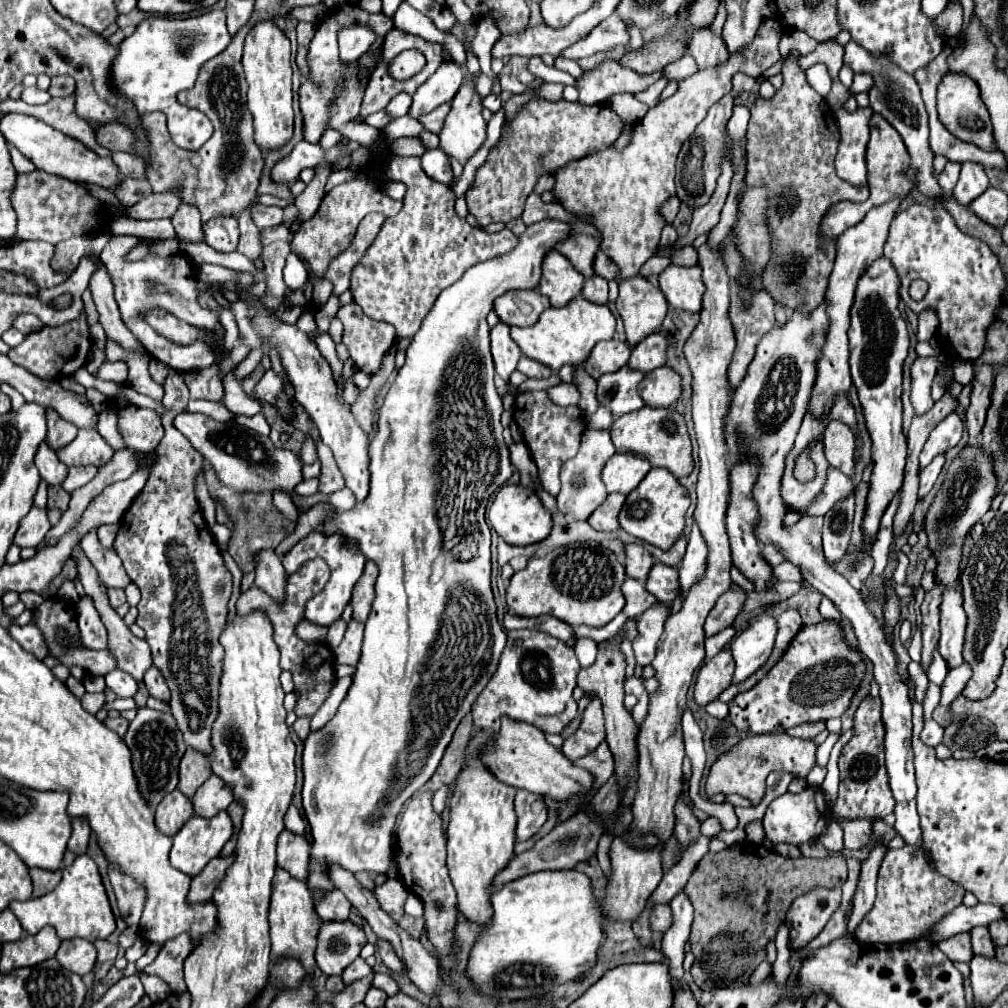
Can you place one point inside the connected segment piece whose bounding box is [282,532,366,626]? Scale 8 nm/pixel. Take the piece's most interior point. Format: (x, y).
(346, 561)

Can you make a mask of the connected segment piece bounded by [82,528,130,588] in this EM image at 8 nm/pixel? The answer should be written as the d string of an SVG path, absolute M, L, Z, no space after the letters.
M98 528L86 532L86 536L82 538L82 550L86 550L86 556L90 558L90 562L94 562L94 568L98 570L98 574L102 576L102 580L106 582L108 588L128 586L130 578L122 570L122 562L120 562L118 554L114 554L114 550L108 550L98 542L96 530Z

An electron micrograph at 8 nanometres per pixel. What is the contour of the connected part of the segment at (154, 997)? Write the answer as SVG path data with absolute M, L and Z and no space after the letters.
M140 974L140 980L142 980L144 990L146 990L146 994L148 994L148 998L150 998L152 1002L158 1002L158 1000L162 1000L162 998L166 998L166 996L170 994L168 984L166 984L164 980L156 978L156 976L146 976L146 974Z

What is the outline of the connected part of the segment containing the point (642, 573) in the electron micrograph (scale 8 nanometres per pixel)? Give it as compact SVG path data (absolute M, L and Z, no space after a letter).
M626 544L626 574L640 582L646 582L650 568L654 566L652 554L640 544Z

